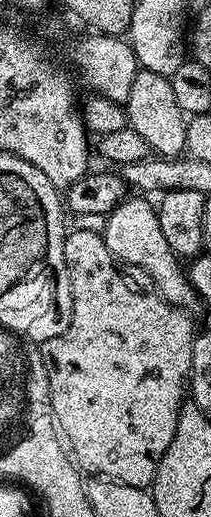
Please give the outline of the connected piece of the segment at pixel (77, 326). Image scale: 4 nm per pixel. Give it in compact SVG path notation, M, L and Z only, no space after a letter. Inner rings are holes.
M70 229L65 235L65 247L63 256L67 264L67 272L71 280L71 296L73 297L73 315L67 332L59 336L49 338L46 342L40 343L41 359L45 361L47 376L49 377L49 403L51 413L58 431L63 435L76 465L86 475L100 476L105 480L112 480L121 483L123 486L140 486L149 488L153 485L153 477L157 471L159 460L163 460L163 452L171 444L171 436L175 436L175 424L181 415L181 407L187 398L187 383L191 375L191 352L193 351L193 340L195 329L190 315L182 310L180 306L172 306L155 288L151 276L143 272L143 268L127 266L118 260L107 248L104 237L90 230Z

